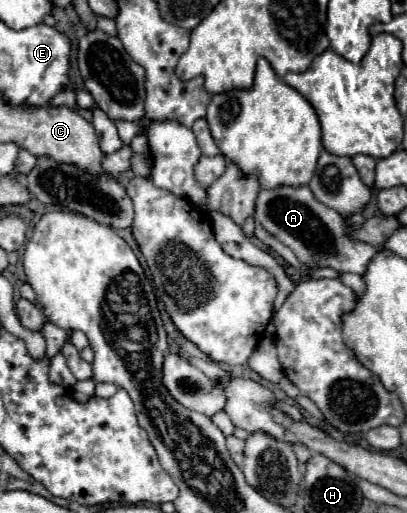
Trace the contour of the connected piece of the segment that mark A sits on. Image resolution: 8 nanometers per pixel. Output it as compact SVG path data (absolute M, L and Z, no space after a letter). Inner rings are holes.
M276 187L270 191L262 189L258 193L254 217L272 237L288 245L294 255L310 267L334 267L342 273L364 275L366 267L376 255L372 245L354 241L348 235L342 215L338 215L334 209L328 209L326 205L320 205L314 199L310 187Z

